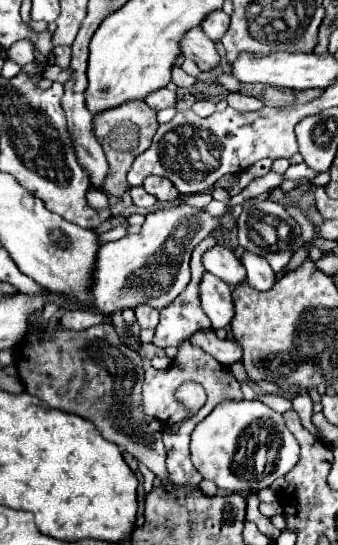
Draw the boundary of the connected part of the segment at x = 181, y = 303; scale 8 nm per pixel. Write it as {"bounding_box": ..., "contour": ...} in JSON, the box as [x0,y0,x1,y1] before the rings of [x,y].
{"bounding_box":[153,236,217,348],"contour":[[[207,236],[205,240],[201,240],[201,242],[195,246],[193,256],[191,256],[191,282],[189,282],[189,286],[185,288],[185,292],[183,292],[177,300],[173,300],[165,310],[161,310],[161,320],[159,320],[159,324],[157,324],[157,328],[155,328],[155,336],[153,336],[153,344],[155,344],[155,346],[159,346],[159,348],[179,346],[179,344],[181,344],[181,338],[185,338],[185,336],[191,336],[191,334],[195,334],[195,332],[199,332],[199,330],[213,330],[207,314],[201,310],[199,284],[201,284],[201,278],[203,278],[203,274],[205,274],[205,268],[203,268],[203,264],[201,264],[201,256],[203,256],[207,250],[211,250],[215,244],[217,244],[215,238],[213,238],[213,236]]]}

